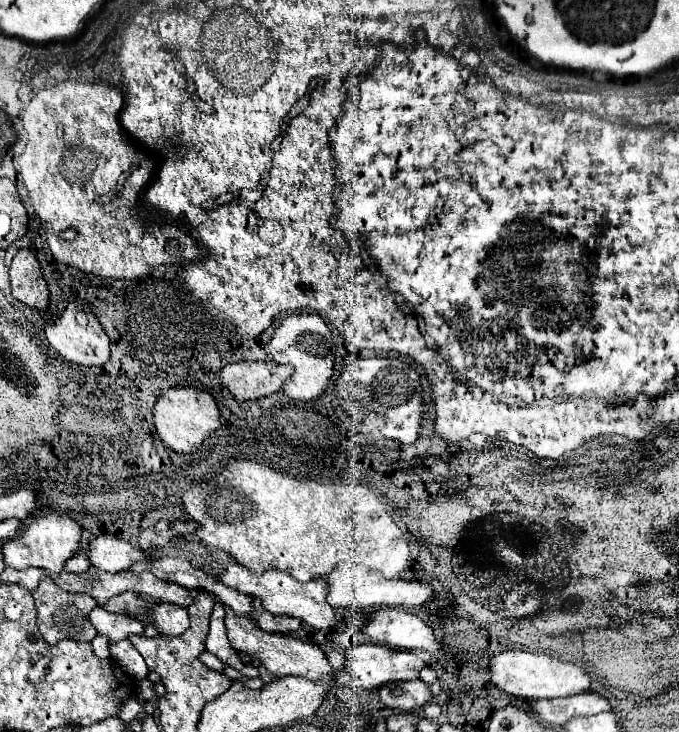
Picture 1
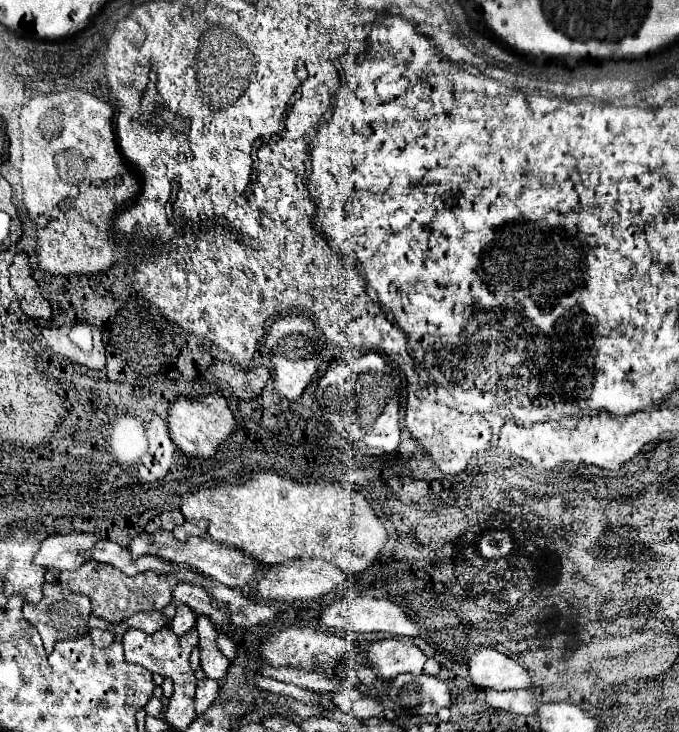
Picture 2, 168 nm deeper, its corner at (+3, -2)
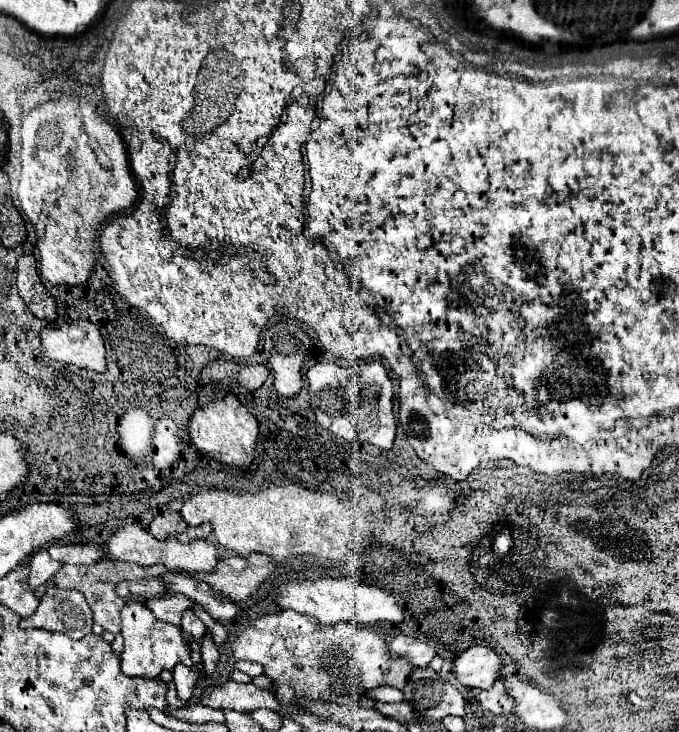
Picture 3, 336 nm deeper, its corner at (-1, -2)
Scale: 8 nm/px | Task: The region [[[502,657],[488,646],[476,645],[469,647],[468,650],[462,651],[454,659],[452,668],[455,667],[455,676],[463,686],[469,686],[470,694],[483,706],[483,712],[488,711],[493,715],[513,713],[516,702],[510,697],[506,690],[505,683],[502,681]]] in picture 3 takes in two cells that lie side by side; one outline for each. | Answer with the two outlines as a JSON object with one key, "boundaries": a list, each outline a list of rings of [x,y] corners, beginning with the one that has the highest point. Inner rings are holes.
{"boundaries":[[[[476,645],[462,651],[454,659],[455,676],[468,690],[490,690],[493,683],[502,679],[502,657],[488,646]]],[[[502,679],[493,683],[490,690],[472,689],[470,694],[473,694],[473,698],[483,706],[481,709],[483,712],[488,711],[493,715],[513,713],[514,707],[516,707],[516,702],[510,697]]]]}

